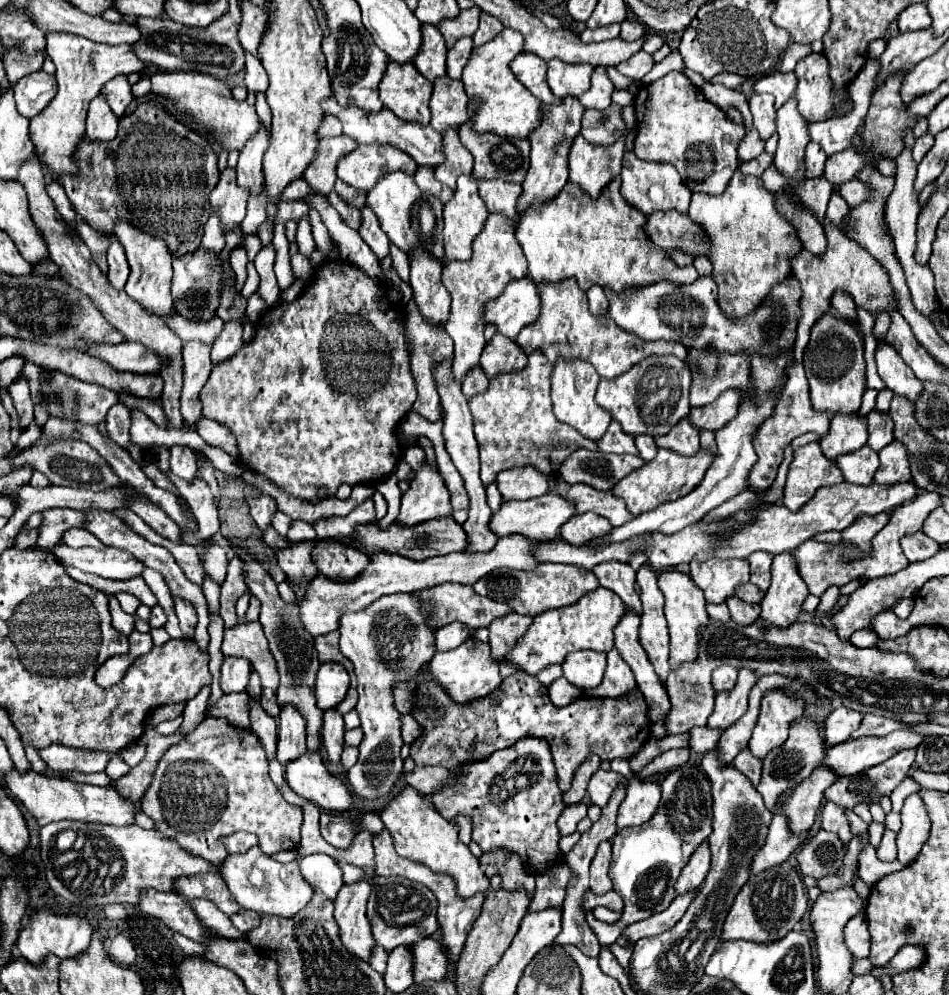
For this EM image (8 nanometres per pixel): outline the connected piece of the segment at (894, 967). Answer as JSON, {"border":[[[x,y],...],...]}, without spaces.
{"border":[[[905,945],[896,953],[896,957],[886,967],[874,968],[871,974],[875,977],[880,977],[880,975],[891,977],[896,973],[904,973],[908,969],[916,969],[922,961],[924,961],[924,949],[922,947]]]}

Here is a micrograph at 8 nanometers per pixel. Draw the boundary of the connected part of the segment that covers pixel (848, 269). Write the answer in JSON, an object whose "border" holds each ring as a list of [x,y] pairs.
{"border":[[[826,219],[826,237],[828,237],[828,249],[824,255],[814,255],[806,249],[800,249],[792,259],[790,259],[790,267],[792,273],[798,277],[798,281],[802,283],[802,321],[798,325],[798,337],[796,337],[796,345],[794,345],[794,361],[802,363],[802,353],[804,347],[808,345],[810,339],[810,329],[814,327],[814,323],[818,321],[818,317],[828,311],[830,307],[830,297],[836,289],[846,291],[854,297],[854,301],[866,309],[872,315],[878,315],[880,311],[892,311],[898,309],[896,305],[896,293],[894,287],[890,285],[890,275],[888,271],[866,251],[862,249],[858,243],[854,243],[852,239],[848,239],[836,225],[832,225]]]}

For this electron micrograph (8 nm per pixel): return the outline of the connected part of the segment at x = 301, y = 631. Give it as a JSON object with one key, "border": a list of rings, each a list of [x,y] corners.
{"border":[[[234,547],[236,557],[244,563],[244,583],[248,585],[248,591],[262,603],[262,611],[260,611],[260,623],[264,629],[264,635],[268,639],[270,645],[270,653],[276,659],[278,665],[278,673],[280,673],[280,687],[278,687],[278,705],[292,705],[296,707],[302,717],[306,719],[306,739],[308,739],[308,749],[318,753],[322,749],[322,741],[320,741],[320,729],[322,729],[322,711],[316,705],[316,695],[314,695],[314,683],[316,683],[316,673],[320,667],[318,661],[318,653],[314,651],[314,637],[310,633],[306,633],[302,621],[300,621],[300,609],[296,607],[296,603],[284,603],[280,599],[280,593],[276,589],[274,579],[270,577],[270,573],[254,559],[254,555],[250,555],[250,551],[246,551],[244,547]]]}

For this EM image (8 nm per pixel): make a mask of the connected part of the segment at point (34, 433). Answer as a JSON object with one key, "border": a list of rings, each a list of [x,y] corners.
{"border":[[[32,423],[32,425],[30,425],[30,427],[20,435],[20,439],[14,443],[14,449],[12,449],[10,455],[16,455],[18,451],[32,447],[32,445],[36,443],[36,439],[40,437],[40,433],[42,433],[42,429],[40,429],[36,423]]]}

